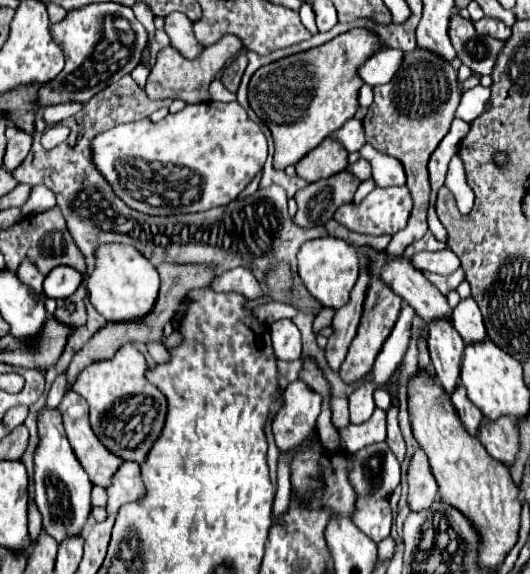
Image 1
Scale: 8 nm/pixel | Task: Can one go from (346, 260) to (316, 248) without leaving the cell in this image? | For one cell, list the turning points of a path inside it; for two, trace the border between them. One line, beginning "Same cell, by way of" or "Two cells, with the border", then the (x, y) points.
Same cell, by way of (345, 261)

